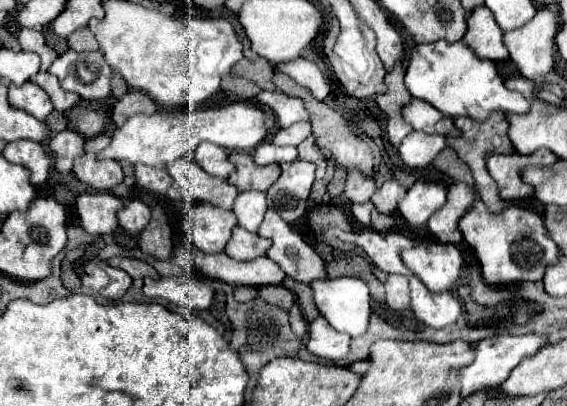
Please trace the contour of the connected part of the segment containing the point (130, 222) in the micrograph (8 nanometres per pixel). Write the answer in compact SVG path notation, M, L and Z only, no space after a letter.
M132 199L124 205L124 209L118 213L118 221L120 221L120 227L132 235L138 235L142 233L148 223L150 223L150 207L144 205L142 201L138 199Z

